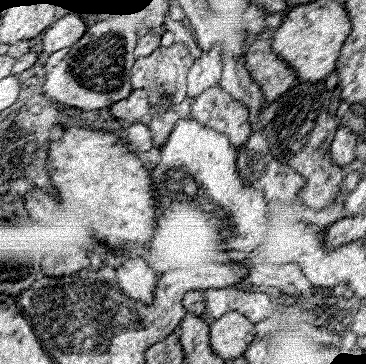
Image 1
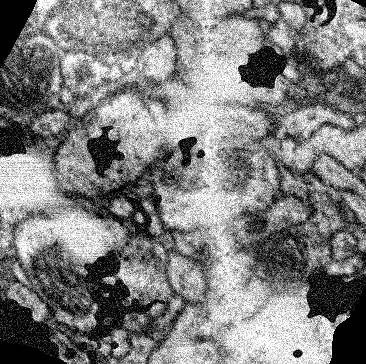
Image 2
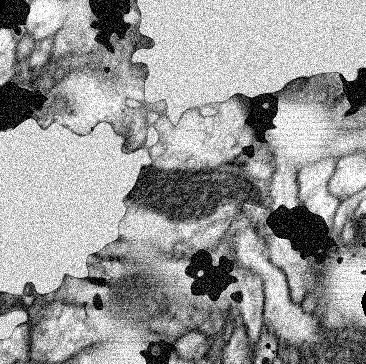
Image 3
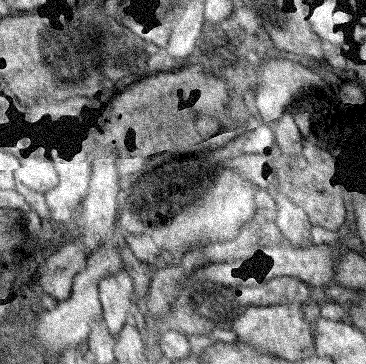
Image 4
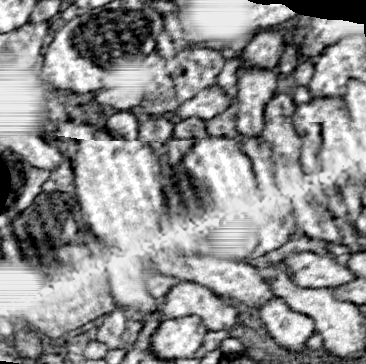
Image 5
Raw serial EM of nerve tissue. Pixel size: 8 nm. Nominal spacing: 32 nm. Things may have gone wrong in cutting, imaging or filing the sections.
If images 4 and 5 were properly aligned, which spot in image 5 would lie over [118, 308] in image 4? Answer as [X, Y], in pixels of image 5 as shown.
[329, 270]

